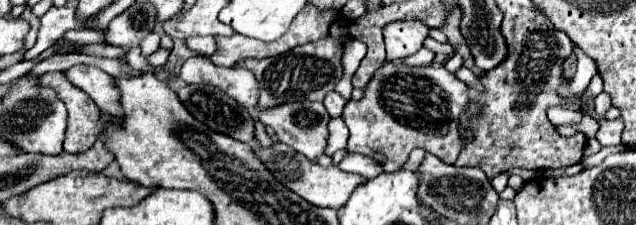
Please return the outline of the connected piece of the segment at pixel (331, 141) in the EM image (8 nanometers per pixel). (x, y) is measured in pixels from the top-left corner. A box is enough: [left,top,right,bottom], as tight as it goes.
[325,117,348,156]

